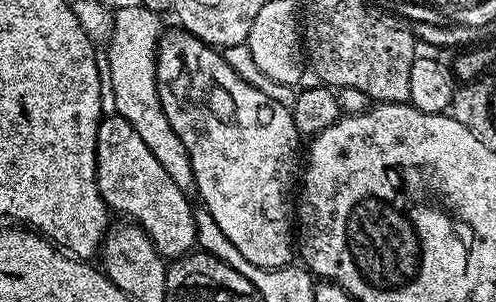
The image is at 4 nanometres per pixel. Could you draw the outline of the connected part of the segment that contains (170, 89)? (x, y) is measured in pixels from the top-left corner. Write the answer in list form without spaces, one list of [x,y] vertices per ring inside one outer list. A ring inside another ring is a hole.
[[[166,30],[158,37],[158,50],[155,56],[157,92],[160,94],[160,106],[164,110],[168,122],[172,122],[172,130],[176,130],[180,142],[184,142],[186,153],[192,162],[194,181],[198,187],[197,199],[211,212],[212,218],[216,220],[216,225],[220,226],[225,237],[236,246],[236,250],[240,250],[240,254],[244,254],[244,258],[248,262],[252,262],[252,266],[260,266],[261,268],[287,267],[293,261],[290,259],[295,259],[296,256],[296,232],[292,227],[292,192],[290,196],[290,183],[293,180],[295,183],[296,180],[296,172],[294,176],[294,155],[297,154],[298,143],[300,143],[300,137],[294,125],[294,119],[290,114],[290,109],[287,105],[268,98],[268,94],[256,90],[256,86],[244,82],[244,78],[240,78],[240,74],[236,74],[236,70],[232,70],[232,66],[219,49],[205,44],[203,40],[196,38],[191,32],[185,30],[177,31],[170,32],[170,30]]]

